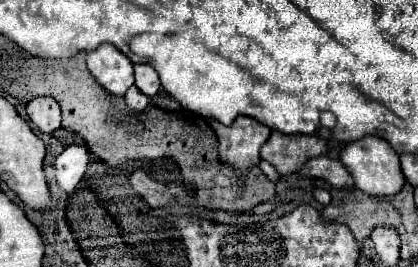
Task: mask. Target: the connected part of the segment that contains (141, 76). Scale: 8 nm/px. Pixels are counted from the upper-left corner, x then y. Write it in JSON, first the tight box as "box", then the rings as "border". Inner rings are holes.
{"box":[135,65,161,97],"border":[[[135,65],[135,87],[147,97],[153,97],[161,91],[159,75],[151,65]]]}

